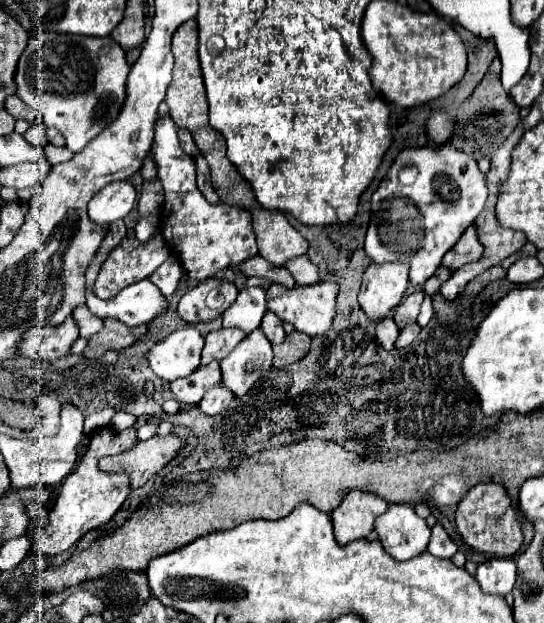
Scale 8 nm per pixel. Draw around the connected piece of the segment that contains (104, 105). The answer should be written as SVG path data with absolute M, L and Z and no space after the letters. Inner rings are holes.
M42 33L28 39L18 61L18 97L42 113L46 127L54 127L72 153L78 153L118 115L126 97L126 77L130 73L126 53L110 37L78 37Z

